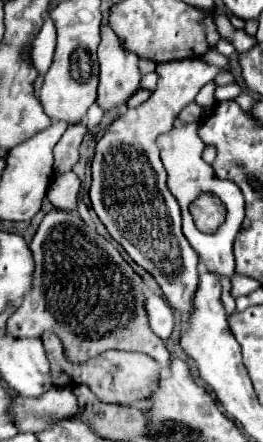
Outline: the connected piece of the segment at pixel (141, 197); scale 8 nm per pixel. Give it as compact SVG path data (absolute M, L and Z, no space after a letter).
M201 58L175 60L169 66L159 66L159 84L149 100L135 108L127 108L105 134L97 140L95 156L91 160L93 184L89 190L91 206L105 224L113 240L145 268L161 286L169 304L187 318L191 312L191 298L197 290L197 252L191 248L181 232L181 210L167 188L167 172L159 158L157 136L169 132L179 112L191 104L197 92L217 74L229 72L231 66L219 68Z

